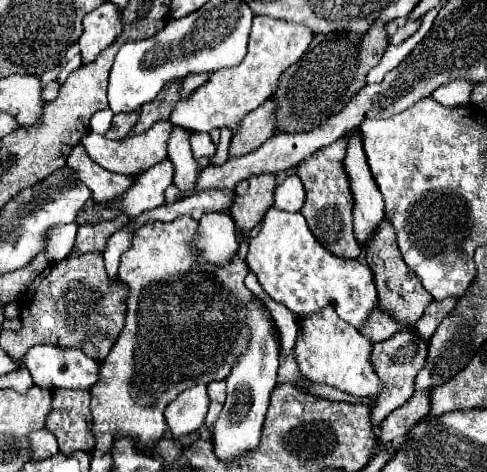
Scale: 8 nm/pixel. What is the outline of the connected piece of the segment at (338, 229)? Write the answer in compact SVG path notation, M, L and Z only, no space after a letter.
M352 129L346 137L338 139L330 147L316 151L312 157L304 159L298 165L298 177L302 179L304 189L306 189L306 203L300 213L304 215L312 235L316 237L316 241L322 247L326 247L336 257L348 259L357 259L362 253L362 247L356 241L354 231L352 231L352 205L354 205L354 201L352 201L352 193L348 189L348 177L346 177L346 171L342 165L348 137L354 135L356 131L358 129Z

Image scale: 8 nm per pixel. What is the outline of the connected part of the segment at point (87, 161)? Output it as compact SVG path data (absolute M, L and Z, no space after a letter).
M74 145L66 157L66 165L76 171L78 179L88 185L94 201L108 201L108 197L116 197L116 193L124 193L128 185L132 185L132 177L124 177L120 173L112 173L100 165L96 165L84 145Z

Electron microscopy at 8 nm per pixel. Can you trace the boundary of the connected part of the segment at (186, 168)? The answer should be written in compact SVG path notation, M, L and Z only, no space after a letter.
M174 127L174 133L168 143L168 159L174 165L172 183L182 193L182 197L186 197L196 187L198 175L202 171L202 167L198 165L198 161L190 153L188 137L190 137L190 133L186 129Z

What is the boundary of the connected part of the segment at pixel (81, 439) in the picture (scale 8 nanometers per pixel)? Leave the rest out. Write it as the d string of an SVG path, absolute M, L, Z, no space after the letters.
M54 389L54 407L48 415L46 429L58 439L64 455L74 451L94 451L90 393L82 389Z

